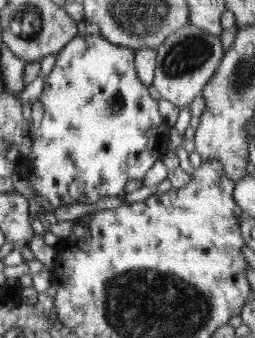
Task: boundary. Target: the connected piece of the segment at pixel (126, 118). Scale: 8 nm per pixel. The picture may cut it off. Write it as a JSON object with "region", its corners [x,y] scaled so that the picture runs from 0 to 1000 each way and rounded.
{"region":[[[392,98],[325,101],[298,107],[286,118],[275,118],[220,166],[220,180],[200,216],[180,225],[169,272],[149,290],[169,305],[173,340],[161,358],[161,370],[141,385],[122,391],[122,414],[129,417],[129,438],[114,459],[98,462],[98,479],[90,479],[90,497],[82,515],[90,524],[114,527],[114,512],[129,500],[149,515],[145,536],[122,536],[129,556],[153,574],[149,598],[176,615],[176,621],[212,621],[239,609],[290,609],[302,598],[325,598],[325,604],[373,604],[396,586],[412,580],[467,580],[490,547],[510,533],[557,533],[576,515],[576,503],[600,491],[616,473],[631,473],[659,450],[667,379],[651,367],[651,355],[631,343],[620,322],[620,299],[604,296],[584,275],[584,257],[569,254],[541,228],[525,172],[533,151],[506,139],[455,133],[427,124]]]}

